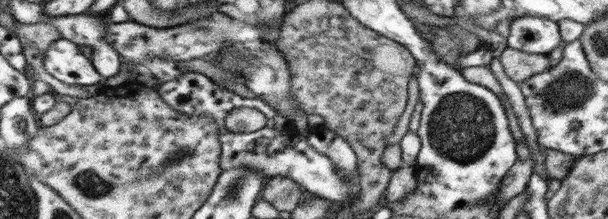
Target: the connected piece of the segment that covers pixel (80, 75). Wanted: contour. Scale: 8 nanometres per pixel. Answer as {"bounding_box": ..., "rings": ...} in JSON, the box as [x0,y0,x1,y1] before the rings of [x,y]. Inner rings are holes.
{"bounding_box":[43,38,102,85],"rings":[[[65,38],[50,44],[43,64],[50,76],[67,85],[96,85],[102,77],[90,60],[82,56],[78,44]]]}

